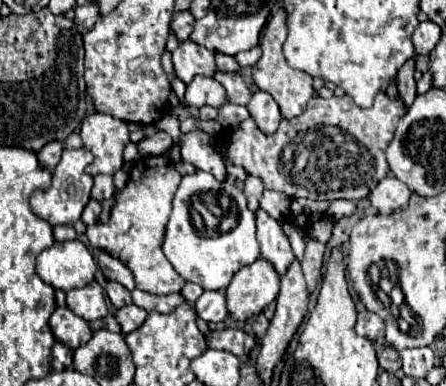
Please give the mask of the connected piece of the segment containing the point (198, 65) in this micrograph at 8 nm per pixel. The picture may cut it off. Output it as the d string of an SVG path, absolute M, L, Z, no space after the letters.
M191 39L183 41L173 51L173 65L175 73L183 83L191 83L195 75L213 77L215 73L215 55L205 47L193 43Z

